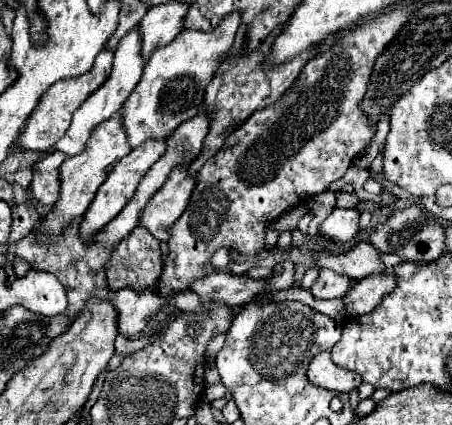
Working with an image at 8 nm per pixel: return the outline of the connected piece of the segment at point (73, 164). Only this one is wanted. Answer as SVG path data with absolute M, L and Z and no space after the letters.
M114 113L110 119L106 119L102 125L98 125L94 129L94 133L90 135L88 143L86 143L86 149L74 157L68 157L62 167L60 167L60 179L62 179L62 187L60 187L60 199L56 201L54 205L54 211L50 211L42 225L36 227L38 231L38 239L40 241L46 241L48 239L48 233L62 233L66 229L66 225L84 215L88 205L92 203L98 187L104 183L104 179L108 177L108 173L114 169L114 165L124 157L128 155L132 149L130 149L130 143L126 141L126 129L122 129L122 119L118 117L118 113Z

